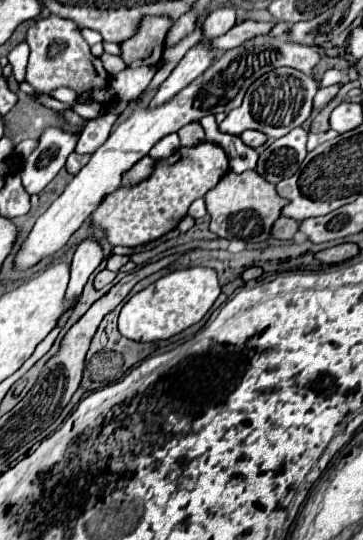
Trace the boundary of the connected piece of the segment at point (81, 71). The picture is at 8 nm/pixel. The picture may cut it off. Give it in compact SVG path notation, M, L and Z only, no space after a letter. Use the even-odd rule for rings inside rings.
M48 16L38 20L38 24L28 32L30 60L26 68L26 82L36 92L54 92L56 88L70 88L78 96L96 90L108 88L110 74L104 70L100 58L92 56L88 42L82 38L80 28L66 18Z

